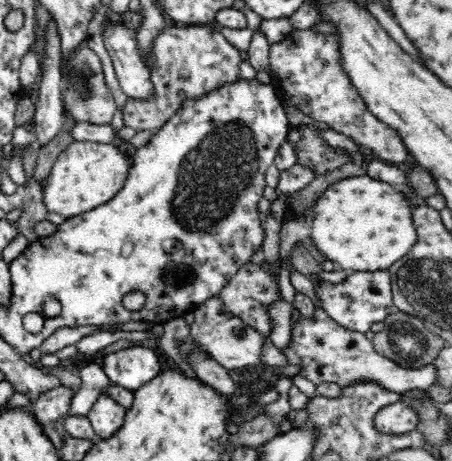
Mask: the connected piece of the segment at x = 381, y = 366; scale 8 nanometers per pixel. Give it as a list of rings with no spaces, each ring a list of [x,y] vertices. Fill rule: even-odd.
[[[315,307],[313,319],[301,315],[301,319],[290,321],[291,338],[283,348],[286,365],[298,365],[296,375],[311,381],[315,386],[321,383],[337,383],[340,387],[351,386],[352,383],[374,382],[382,388],[404,394],[413,389],[426,390],[436,381],[434,364],[413,370],[394,363],[391,359],[380,355],[373,346],[373,340],[359,331],[348,330],[332,320],[321,308]]]

